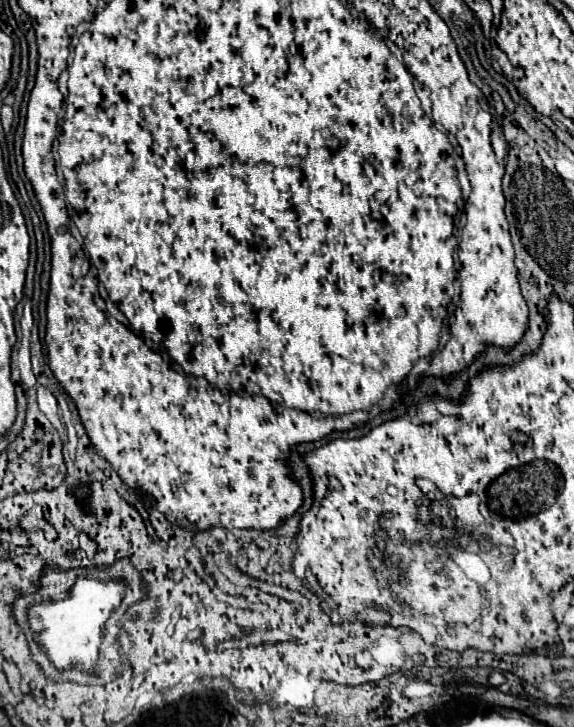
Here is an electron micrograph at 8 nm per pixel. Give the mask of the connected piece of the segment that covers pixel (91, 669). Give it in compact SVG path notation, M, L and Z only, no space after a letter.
M79 576L63 600L33 604L27 610L31 634L39 648L47 654L55 670L79 668L85 674L99 676L99 646L105 634L105 622L121 606L125 596L123 580L91 580Z

